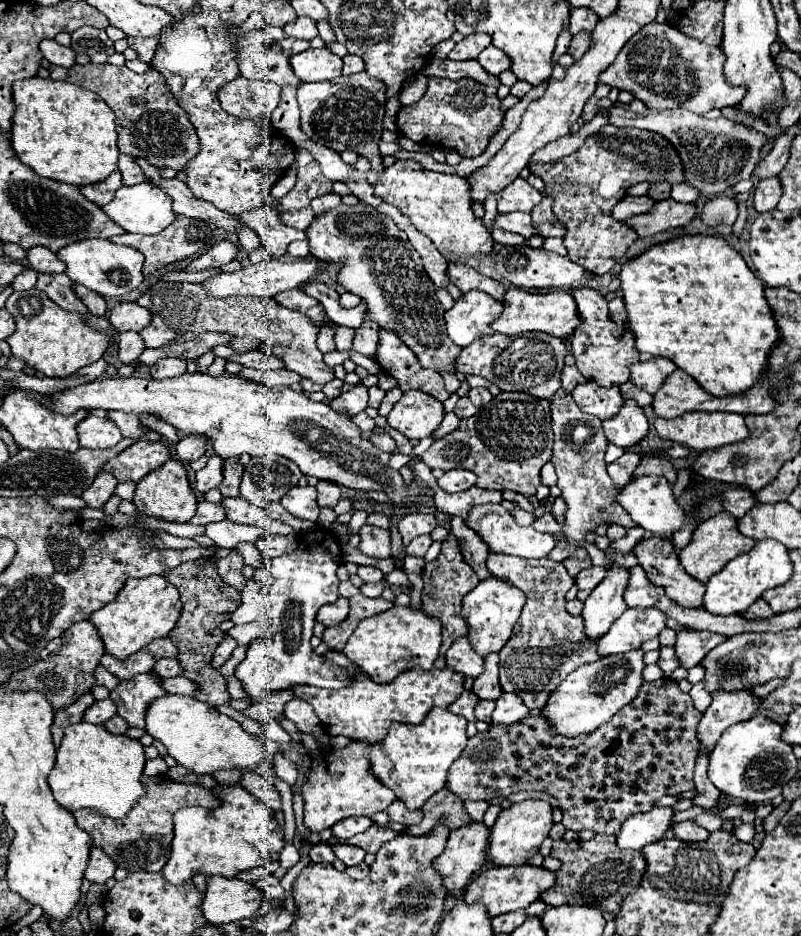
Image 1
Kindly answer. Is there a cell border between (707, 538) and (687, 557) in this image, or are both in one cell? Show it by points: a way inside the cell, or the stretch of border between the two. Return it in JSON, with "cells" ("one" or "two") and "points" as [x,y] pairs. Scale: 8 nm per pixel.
{"cells":"one","points":[[698,550]]}

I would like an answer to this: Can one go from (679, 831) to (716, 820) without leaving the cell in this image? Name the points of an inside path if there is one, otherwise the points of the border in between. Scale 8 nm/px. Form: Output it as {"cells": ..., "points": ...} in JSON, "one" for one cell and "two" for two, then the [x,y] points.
{"cells":"two","points":[[694,820],[696,821],[696,823],[698,823],[698,825],[701,825],[702,827],[707,829],[707,831],[709,831],[710,833]]}

